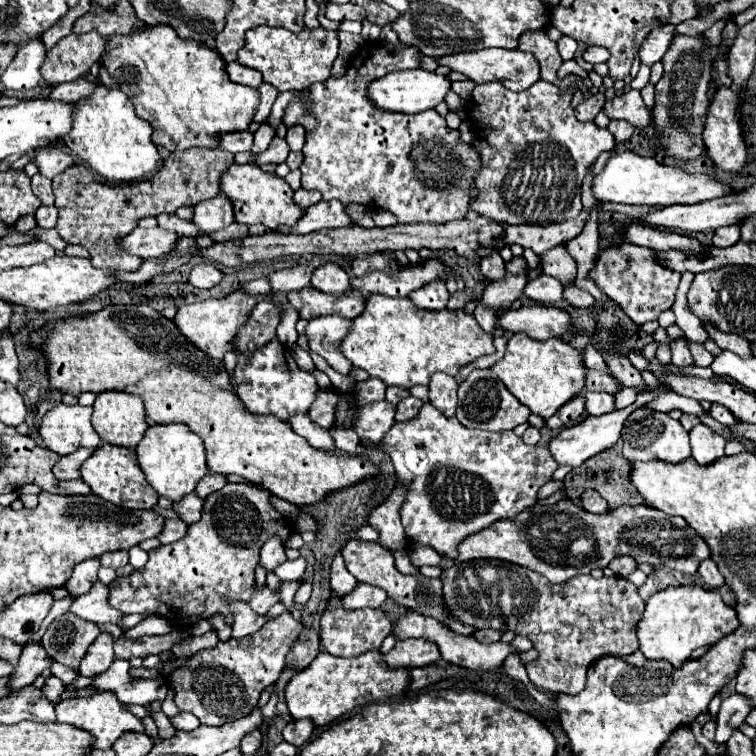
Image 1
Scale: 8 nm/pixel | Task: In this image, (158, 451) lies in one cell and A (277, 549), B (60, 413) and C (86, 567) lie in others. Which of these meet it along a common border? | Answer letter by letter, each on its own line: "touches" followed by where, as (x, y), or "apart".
A: apart
B: apart
C: apart

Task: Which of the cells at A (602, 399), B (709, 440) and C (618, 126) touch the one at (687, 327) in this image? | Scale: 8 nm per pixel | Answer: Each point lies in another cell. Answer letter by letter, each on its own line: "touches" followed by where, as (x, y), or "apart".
A: apart
B: apart
C: apart

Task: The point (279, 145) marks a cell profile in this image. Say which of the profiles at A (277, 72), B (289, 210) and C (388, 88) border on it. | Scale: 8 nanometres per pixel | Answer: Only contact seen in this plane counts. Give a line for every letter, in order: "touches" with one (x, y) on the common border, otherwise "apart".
A: apart
B: touches (247, 163)
C: apart

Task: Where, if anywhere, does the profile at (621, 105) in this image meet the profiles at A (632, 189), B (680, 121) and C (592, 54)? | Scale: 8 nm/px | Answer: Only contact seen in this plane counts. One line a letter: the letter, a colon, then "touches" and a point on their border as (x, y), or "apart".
A: apart
B: touches (652, 116)
C: apart

